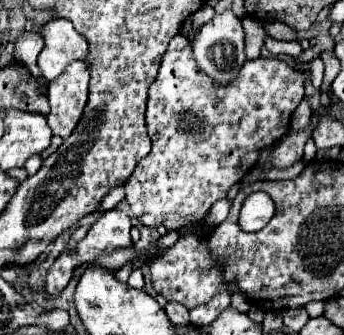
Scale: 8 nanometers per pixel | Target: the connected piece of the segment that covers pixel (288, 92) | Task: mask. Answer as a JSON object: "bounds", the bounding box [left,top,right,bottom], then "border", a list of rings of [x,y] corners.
{"bounds":[124,35,304,231],"border":[[[176,35],[162,57],[156,81],[148,91],[146,127],[152,139],[152,151],[136,165],[132,177],[124,183],[126,201],[134,217],[146,227],[164,225],[168,231],[180,231],[202,223],[210,207],[218,199],[224,199],[230,187],[240,183],[242,177],[256,165],[260,151],[274,145],[290,131],[290,117],[304,99],[304,79],[304,73],[288,67],[280,59],[258,57],[244,63],[236,81],[218,85],[198,71],[190,51],[190,41]]]}

